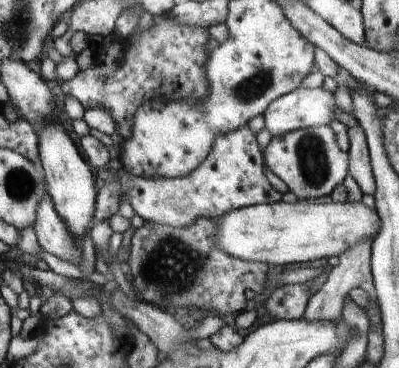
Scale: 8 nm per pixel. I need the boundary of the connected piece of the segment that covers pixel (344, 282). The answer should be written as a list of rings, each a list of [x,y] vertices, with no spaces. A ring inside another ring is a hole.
[[[368,238],[339,256],[339,264],[331,270],[327,281],[325,281],[323,286],[308,299],[306,310],[302,314],[303,318],[307,319],[309,322],[325,322],[328,324],[335,324],[336,322],[339,322],[342,319],[342,309],[346,295],[349,294],[353,288],[361,288],[363,291],[365,291],[365,293],[368,293],[368,295],[371,296],[371,299],[374,299],[378,307],[377,312],[381,319],[381,313],[379,313],[379,303],[377,303],[377,293],[375,291],[375,286],[372,280],[372,271],[370,268],[370,245],[372,244],[372,241],[373,238]]]

